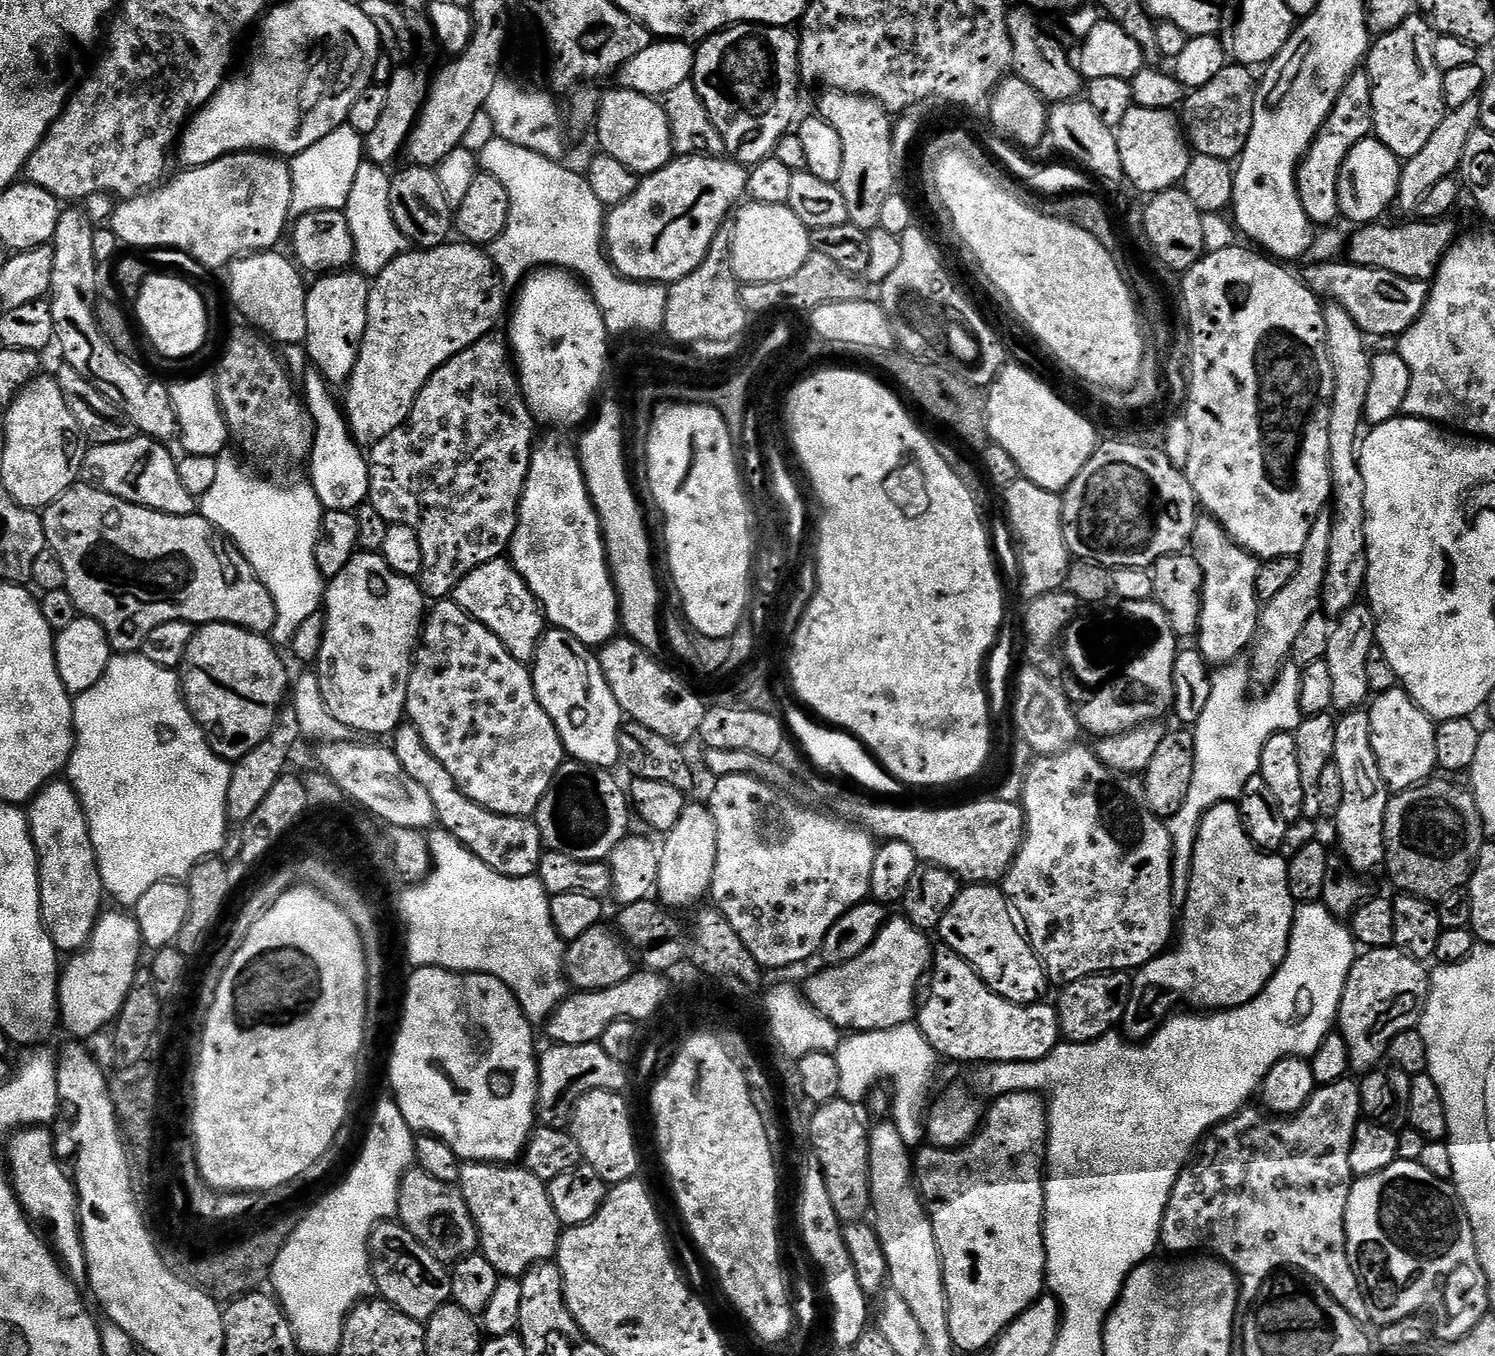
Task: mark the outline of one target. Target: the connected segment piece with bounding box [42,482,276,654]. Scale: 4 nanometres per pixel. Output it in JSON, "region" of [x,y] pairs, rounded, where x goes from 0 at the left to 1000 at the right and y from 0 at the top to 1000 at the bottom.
{"region":[[[54,355],[46,360],[45,362],[42,363],[36,371],[29,375],[28,383],[29,384],[29,397],[31,403],[39,412],[39,414],[41,414],[41,420],[44,423],[44,429],[42,434],[47,438],[51,451],[54,455],[66,459],[66,462],[68,462],[68,465],[71,465],[72,476],[75,478],[76,482],[93,482],[98,468],[100,468],[100,465],[103,465],[103,462],[108,462],[108,459],[124,457],[125,460],[129,462],[134,460],[156,460],[160,463],[164,463],[168,466],[175,468],[181,467],[182,462],[185,460],[185,448],[183,447],[183,441],[181,441],[181,435],[178,435],[177,430],[171,426],[169,418],[166,417],[165,412],[156,406],[148,397],[148,393],[136,381],[133,379],[128,381],[111,379],[102,375],[84,370],[76,364],[70,363],[66,358],[62,358],[61,356]]]}

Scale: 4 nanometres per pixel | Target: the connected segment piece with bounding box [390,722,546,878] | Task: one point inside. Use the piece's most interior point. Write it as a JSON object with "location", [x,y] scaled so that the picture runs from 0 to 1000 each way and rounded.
{"location":[342,623]}

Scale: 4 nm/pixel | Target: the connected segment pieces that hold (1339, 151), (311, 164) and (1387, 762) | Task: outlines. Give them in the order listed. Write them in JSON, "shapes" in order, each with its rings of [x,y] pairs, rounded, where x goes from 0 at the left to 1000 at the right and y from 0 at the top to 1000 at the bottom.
{"shapes":[[[[908,52],[896,67],[896,71],[892,75],[890,81],[888,88],[883,94],[878,106],[875,109],[872,118],[870,119],[869,124],[867,125],[867,139],[868,146],[871,149],[871,155],[876,161],[876,163],[880,167],[890,167],[897,162],[896,150],[895,149],[895,131],[903,111],[908,105],[916,103],[918,100],[918,93],[918,61],[915,59],[915,54],[912,52]]],[[[232,90],[218,99],[210,108],[197,113],[195,116],[195,159],[200,160],[208,156],[226,156],[232,152],[237,131],[244,120],[243,101],[237,97]]],[[[934,506],[929,510],[922,511],[917,517],[914,526],[916,529],[916,547],[920,557],[920,564],[923,566],[924,574],[932,585],[946,581],[961,569],[959,556],[961,534],[957,528],[943,515],[938,507]]]]}

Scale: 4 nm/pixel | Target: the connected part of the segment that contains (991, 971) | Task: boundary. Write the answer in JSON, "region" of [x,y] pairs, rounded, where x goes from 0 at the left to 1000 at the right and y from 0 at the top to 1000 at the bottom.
{"region":[[[662,652],[643,654],[638,668],[635,668],[630,677],[627,690],[631,692],[629,693],[631,698],[637,699],[658,721],[658,726],[672,737],[679,740],[695,740],[700,735],[698,734],[702,729],[702,723],[698,716],[698,710],[693,706],[693,701],[688,695],[688,691],[684,687],[676,667],[668,654]]]}

